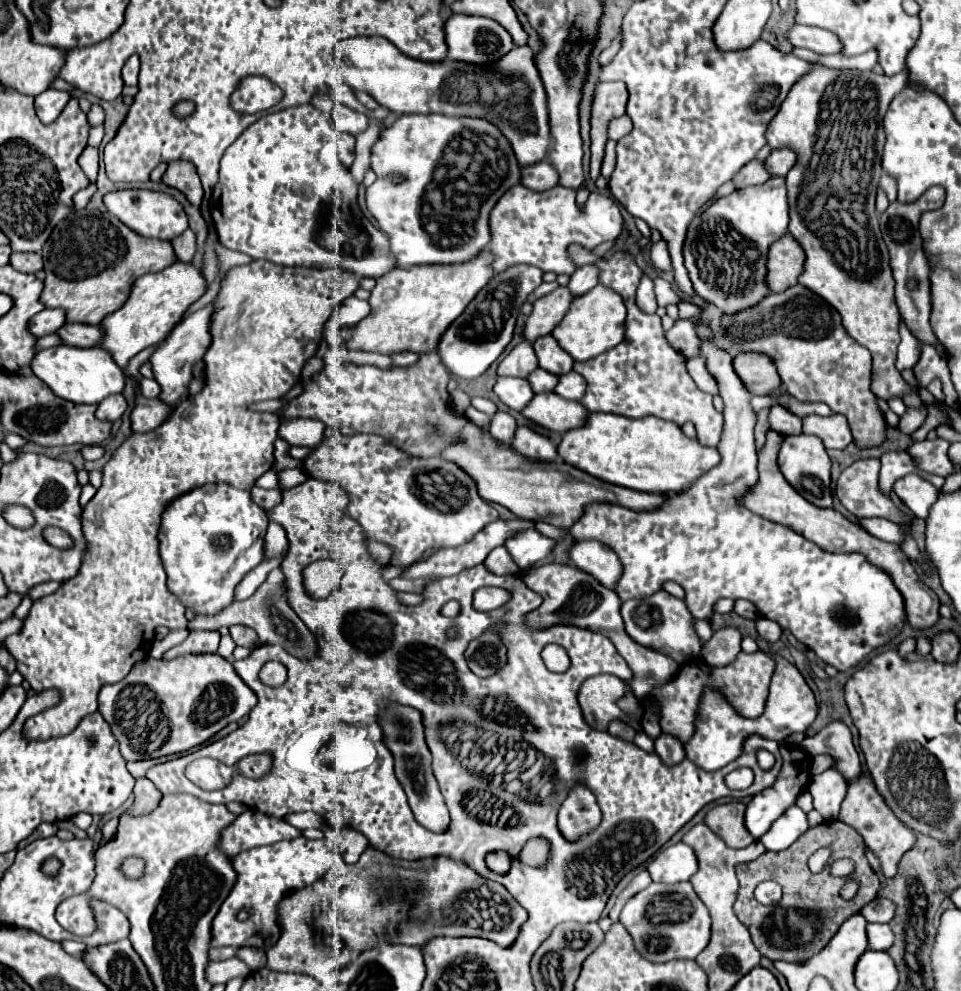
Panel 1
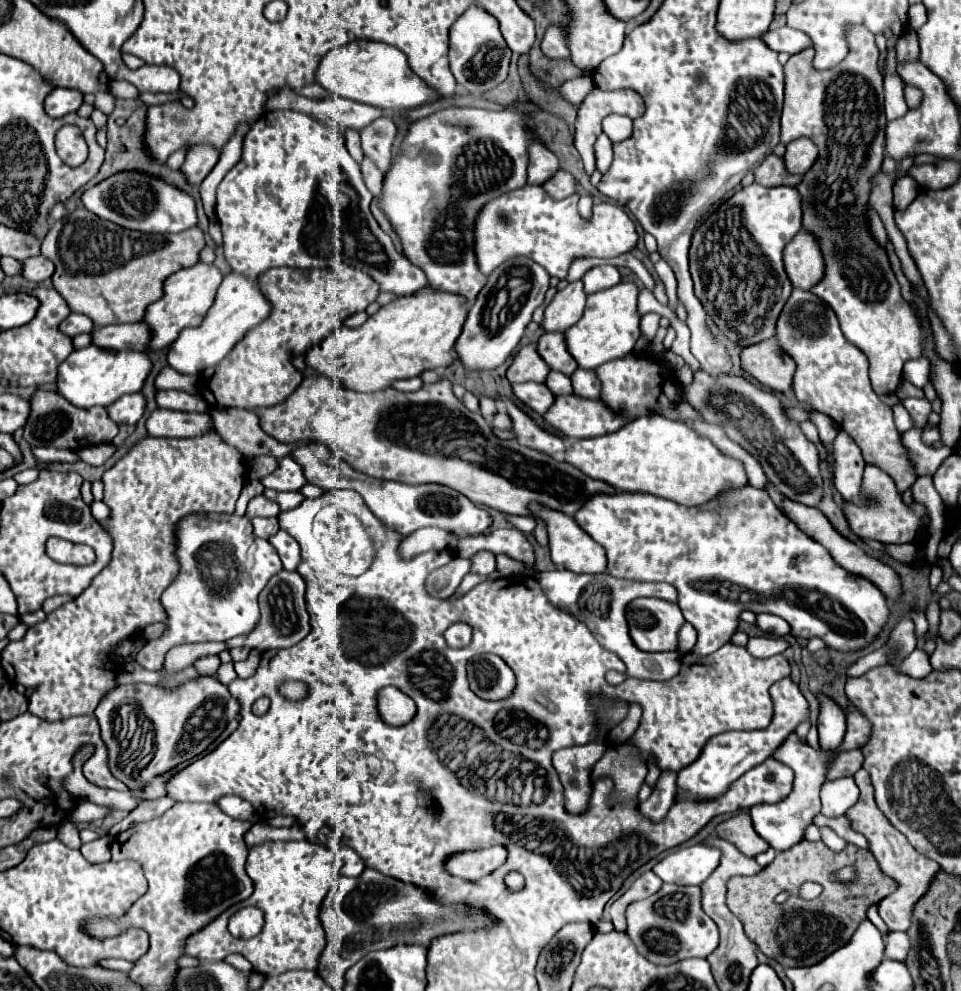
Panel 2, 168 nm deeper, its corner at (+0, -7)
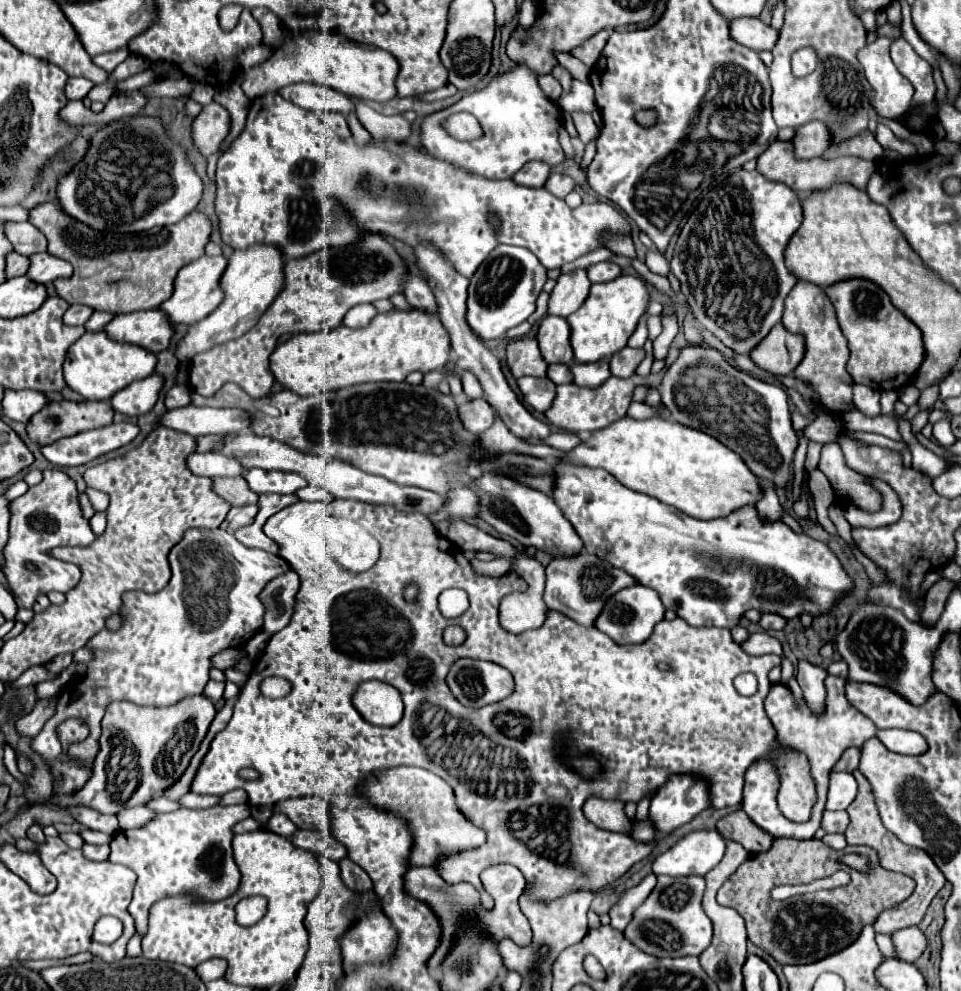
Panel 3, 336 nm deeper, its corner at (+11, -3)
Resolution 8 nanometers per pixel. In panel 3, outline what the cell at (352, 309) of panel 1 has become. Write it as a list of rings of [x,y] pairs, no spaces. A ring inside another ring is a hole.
[[[356,305],[346,313],[342,323],[348,327],[364,327],[370,323],[374,315],[376,315],[376,309],[372,305]]]

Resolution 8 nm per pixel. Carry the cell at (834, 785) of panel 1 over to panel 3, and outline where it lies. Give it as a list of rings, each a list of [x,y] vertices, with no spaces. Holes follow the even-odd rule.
[[[832,773],[826,809],[830,809],[830,811],[846,809],[854,801],[856,789],[858,789],[858,785],[856,785],[856,779],[852,777],[852,773]]]

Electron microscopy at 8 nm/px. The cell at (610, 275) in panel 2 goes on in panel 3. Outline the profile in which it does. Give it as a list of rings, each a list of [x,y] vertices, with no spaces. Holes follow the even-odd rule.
[[[606,261],[606,263],[594,263],[586,271],[588,271],[588,279],[592,283],[606,283],[606,281],[616,279],[622,273],[620,267],[614,265],[614,263],[610,263],[610,261]]]

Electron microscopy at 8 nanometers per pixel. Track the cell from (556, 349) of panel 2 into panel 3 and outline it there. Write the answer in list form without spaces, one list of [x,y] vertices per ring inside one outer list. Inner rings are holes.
[[[544,317],[536,335],[540,353],[546,363],[574,361],[570,347],[570,327],[562,317]]]

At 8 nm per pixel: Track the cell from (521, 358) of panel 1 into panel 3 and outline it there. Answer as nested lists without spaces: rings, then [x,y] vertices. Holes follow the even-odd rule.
[[[534,337],[514,339],[506,347],[506,365],[514,377],[544,377],[548,365],[544,363]]]

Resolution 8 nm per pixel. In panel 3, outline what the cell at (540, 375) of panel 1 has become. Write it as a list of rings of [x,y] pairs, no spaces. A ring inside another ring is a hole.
[[[550,365],[548,379],[552,379],[556,385],[564,385],[564,383],[572,383],[572,373],[568,365]]]

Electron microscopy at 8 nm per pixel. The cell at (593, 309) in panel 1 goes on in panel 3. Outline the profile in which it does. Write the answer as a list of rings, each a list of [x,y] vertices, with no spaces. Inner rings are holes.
[[[620,275],[614,281],[592,285],[590,295],[582,303],[582,307],[568,317],[572,331],[570,343],[574,359],[578,363],[592,363],[604,357],[612,357],[622,347],[626,347],[626,341],[634,333],[640,315],[646,311],[646,303],[648,303],[648,291],[646,283],[640,277]]]

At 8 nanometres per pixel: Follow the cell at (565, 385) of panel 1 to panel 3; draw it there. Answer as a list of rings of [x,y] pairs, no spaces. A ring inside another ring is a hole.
[[[600,361],[600,363],[570,363],[570,371],[574,375],[574,383],[578,387],[600,387],[600,383],[604,383],[610,377],[610,369],[608,369],[608,361]]]

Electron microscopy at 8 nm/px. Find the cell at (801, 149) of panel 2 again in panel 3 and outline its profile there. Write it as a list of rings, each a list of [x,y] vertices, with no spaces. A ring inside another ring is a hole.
[[[820,121],[806,123],[804,127],[796,129],[792,145],[794,145],[794,155],[798,159],[820,157],[830,147],[830,133]]]

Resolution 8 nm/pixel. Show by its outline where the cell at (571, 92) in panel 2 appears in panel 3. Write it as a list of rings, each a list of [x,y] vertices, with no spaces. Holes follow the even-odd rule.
[[[538,75],[538,85],[544,91],[544,95],[548,95],[548,99],[556,101],[560,97],[560,93],[562,93],[560,83],[552,75]]]

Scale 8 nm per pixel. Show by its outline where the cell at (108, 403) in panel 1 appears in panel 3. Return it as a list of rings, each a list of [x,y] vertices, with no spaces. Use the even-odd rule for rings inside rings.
[[[154,373],[142,381],[130,383],[130,387],[126,389],[120,389],[116,395],[110,397],[110,405],[116,413],[124,417],[144,415],[154,407],[160,387],[162,387],[162,377]]]

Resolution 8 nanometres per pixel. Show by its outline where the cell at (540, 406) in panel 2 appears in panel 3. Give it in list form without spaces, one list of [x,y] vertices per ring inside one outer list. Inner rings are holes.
[[[520,377],[518,381],[518,389],[526,401],[526,405],[530,405],[532,409],[544,413],[556,395],[556,385],[546,379],[546,377]]]

